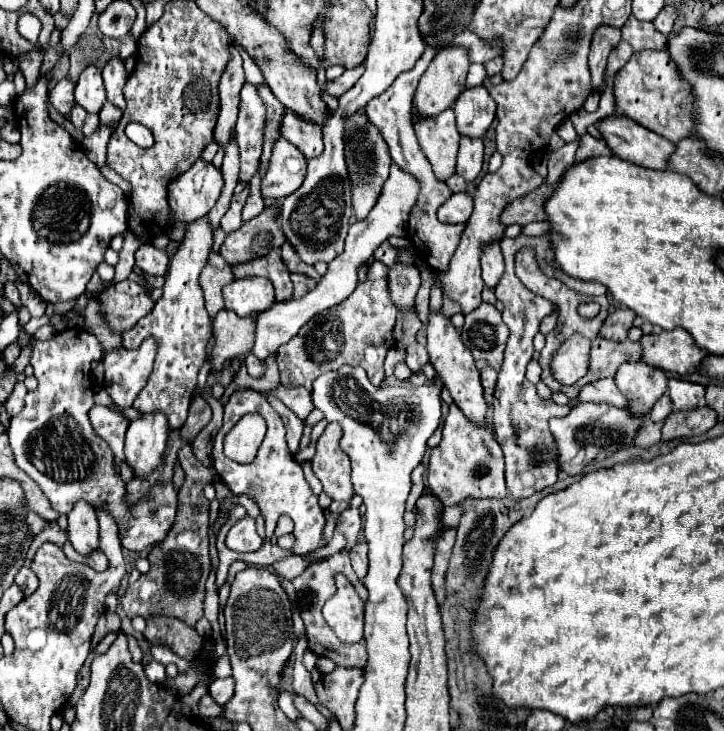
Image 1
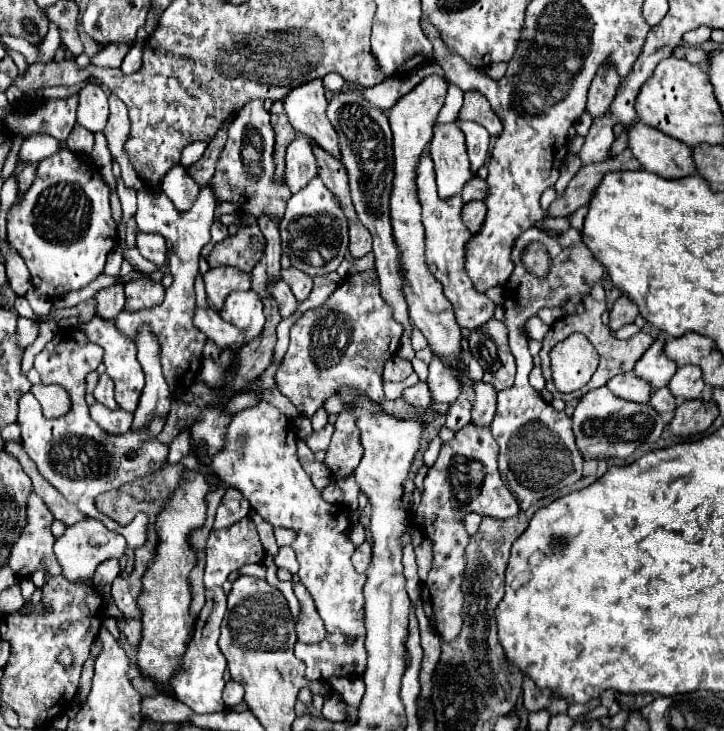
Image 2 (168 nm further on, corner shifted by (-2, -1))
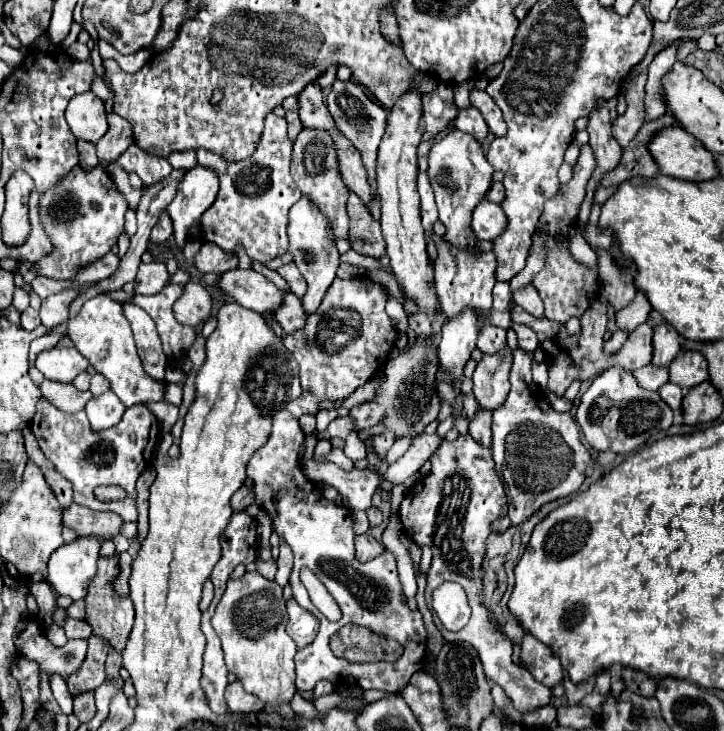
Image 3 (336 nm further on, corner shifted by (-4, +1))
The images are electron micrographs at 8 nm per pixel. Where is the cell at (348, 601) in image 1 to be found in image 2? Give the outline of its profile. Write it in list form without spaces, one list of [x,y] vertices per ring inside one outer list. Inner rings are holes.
[[[256,404],[254,408],[246,408],[238,412],[232,418],[232,424],[228,428],[228,444],[226,448],[214,456],[212,468],[214,472],[224,480],[236,486],[244,498],[250,502],[250,506],[266,520],[272,524],[272,528],[288,528],[296,532],[296,540],[292,542],[292,550],[296,552],[298,564],[300,564],[300,582],[306,586],[310,596],[314,598],[316,610],[320,618],[324,620],[326,628],[326,638],[316,644],[303,644],[296,642],[294,646],[295,655],[306,664],[304,678],[306,680],[328,680],[332,676],[364,676],[366,672],[366,628],[364,628],[364,582],[366,574],[358,574],[350,562],[354,554],[354,544],[348,536],[350,530],[350,510],[346,506],[336,506],[328,504],[322,494],[310,484],[310,476],[306,476],[298,454],[296,454],[296,428],[290,418],[286,418],[282,412],[278,412],[272,404]],[[354,636],[356,642],[352,646],[346,644],[346,638]]]

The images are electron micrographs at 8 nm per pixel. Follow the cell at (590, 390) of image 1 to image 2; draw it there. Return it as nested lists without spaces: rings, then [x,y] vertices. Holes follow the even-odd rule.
[[[634,372],[618,374],[606,386],[616,396],[622,396],[624,400],[634,400],[634,402],[648,402],[650,396],[652,396],[652,392],[654,392],[654,388],[646,380],[640,380]]]

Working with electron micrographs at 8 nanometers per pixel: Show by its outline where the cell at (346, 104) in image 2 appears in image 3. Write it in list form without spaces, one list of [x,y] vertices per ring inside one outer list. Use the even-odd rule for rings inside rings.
[[[334,82],[326,102],[328,102],[328,110],[330,110],[338,130],[362,154],[362,162],[364,162],[364,168],[368,172],[368,182],[370,182],[370,190],[372,190],[368,212],[372,214],[372,218],[380,220],[380,196],[378,196],[378,186],[376,186],[376,158],[378,158],[380,138],[386,132],[386,110],[376,100],[372,100],[366,94],[366,90],[360,84],[356,84],[356,82]]]

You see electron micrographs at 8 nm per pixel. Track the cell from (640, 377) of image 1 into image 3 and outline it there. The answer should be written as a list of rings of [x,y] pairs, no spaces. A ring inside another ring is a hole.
[[[662,322],[660,326],[654,328],[654,356],[652,356],[652,366],[656,368],[668,368],[670,362],[680,354],[680,334],[668,324]]]

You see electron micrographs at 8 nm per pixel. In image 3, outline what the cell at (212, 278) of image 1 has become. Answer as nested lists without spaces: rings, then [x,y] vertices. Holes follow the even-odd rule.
[[[228,270],[218,278],[216,288],[226,298],[232,298],[240,306],[260,314],[264,314],[266,310],[274,312],[284,300],[282,292],[266,276],[254,270]]]

